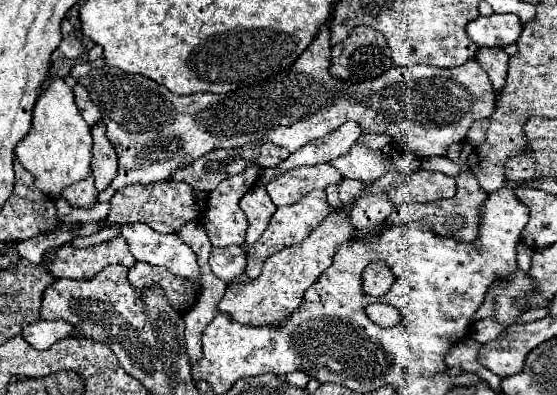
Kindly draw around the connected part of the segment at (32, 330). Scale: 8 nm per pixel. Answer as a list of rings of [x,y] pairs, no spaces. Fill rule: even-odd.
[[[36,321],[30,323],[22,329],[22,337],[36,349],[48,349],[52,347],[56,341],[68,337],[72,333],[72,327],[64,321]]]

